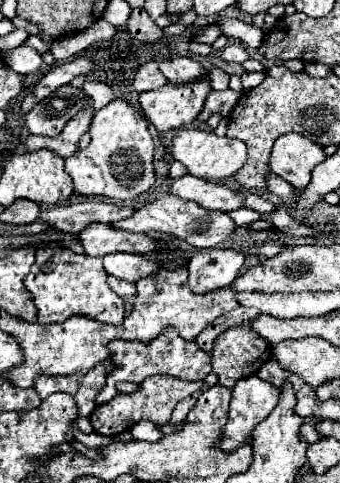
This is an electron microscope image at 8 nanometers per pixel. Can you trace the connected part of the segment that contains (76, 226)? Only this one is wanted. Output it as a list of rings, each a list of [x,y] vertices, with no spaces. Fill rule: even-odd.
[[[92,200],[92,202],[74,204],[74,206],[58,206],[52,210],[42,210],[40,220],[50,222],[60,232],[78,234],[94,222],[112,224],[122,218],[130,218],[132,214],[134,214],[134,208],[120,208],[114,204]]]

